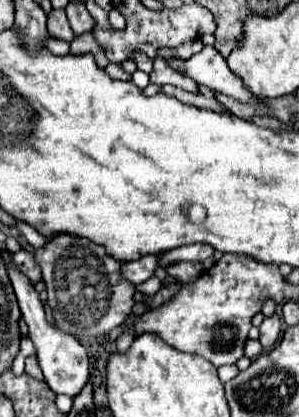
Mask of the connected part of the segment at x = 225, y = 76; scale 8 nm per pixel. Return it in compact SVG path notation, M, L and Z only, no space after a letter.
M206 45L200 53L196 53L188 61L182 61L182 59L166 59L166 61L172 69L186 71L186 75L192 77L198 85L230 95L242 103L258 101L258 97L250 95L250 91L244 89L242 81L230 71L226 59L210 45Z

